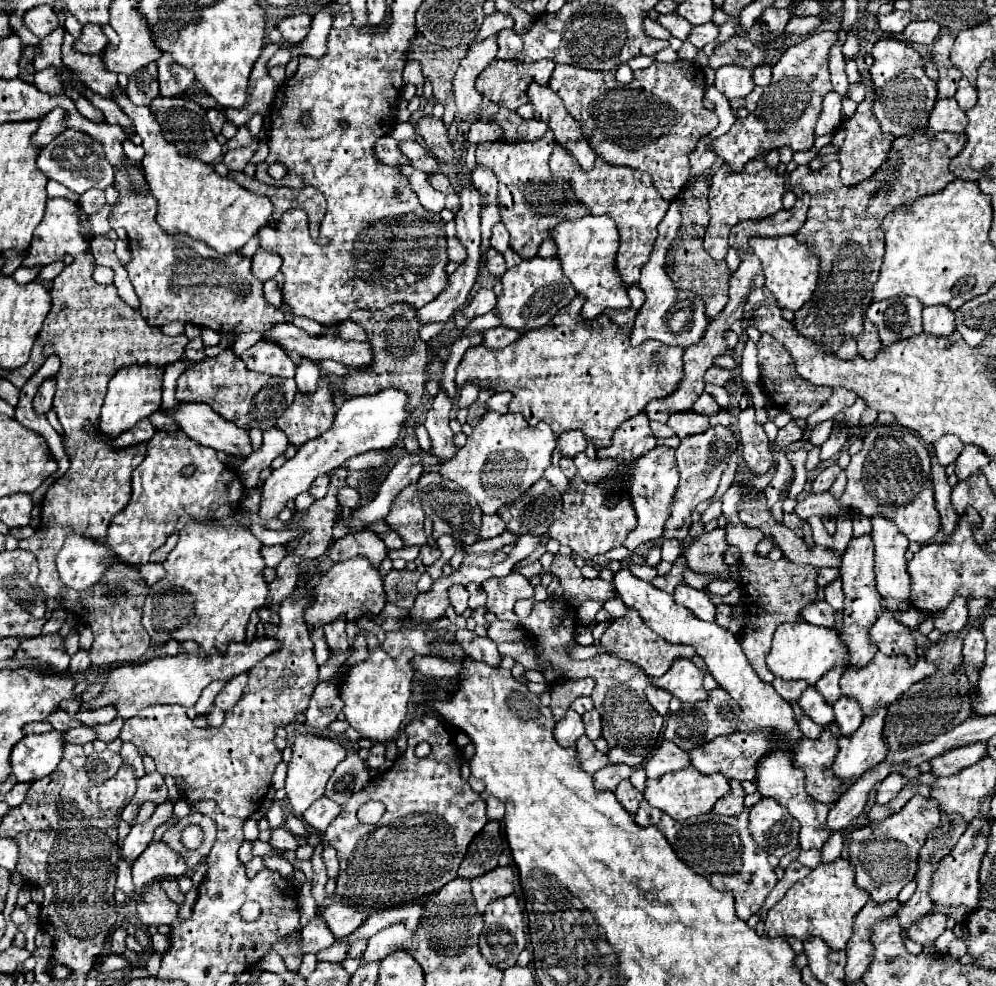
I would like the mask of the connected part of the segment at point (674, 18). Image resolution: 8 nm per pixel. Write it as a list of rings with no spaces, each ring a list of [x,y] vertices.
[[[668,13],[668,15],[660,15],[658,17],[658,23],[664,25],[674,37],[686,41],[690,37],[690,31],[692,31],[692,25],[690,21],[686,21],[684,17],[678,17],[678,13]]]

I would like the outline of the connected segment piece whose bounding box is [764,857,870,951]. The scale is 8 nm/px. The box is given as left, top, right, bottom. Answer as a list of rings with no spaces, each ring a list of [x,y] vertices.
[[[840,857],[840,859],[832,861],[832,863],[820,863],[816,869],[812,869],[812,873],[808,877],[804,877],[792,889],[788,889],[788,893],[768,911],[766,921],[764,921],[766,935],[768,937],[792,935],[796,939],[822,937],[830,949],[836,949],[836,951],[844,949],[848,939],[852,937],[852,931],[854,931],[854,917],[866,905],[868,899],[870,899],[870,895],[866,895],[864,889],[854,885],[854,867],[852,867],[852,863],[848,859]]]

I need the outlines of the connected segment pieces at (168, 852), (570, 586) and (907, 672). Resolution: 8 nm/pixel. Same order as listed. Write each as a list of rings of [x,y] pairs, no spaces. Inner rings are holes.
[[[154,841],[132,865],[132,879],[136,891],[142,891],[154,879],[176,879],[186,873],[186,865],[178,853],[174,853],[166,843]]]
[[[556,555],[554,557],[554,567],[550,571],[552,575],[556,575],[562,583],[562,597],[568,601],[569,605],[577,607],[586,599],[594,599],[594,601],[608,601],[614,599],[616,593],[612,589],[612,585],[600,577],[596,579],[586,579],[580,573],[580,567],[576,567],[576,563],[572,561],[572,557],[562,557]]]
[[[918,649],[918,663],[914,667],[910,667],[910,663],[906,661],[906,657],[902,655],[884,655],[884,653],[876,653],[876,657],[864,665],[864,667],[850,667],[844,671],[842,681],[840,681],[840,689],[844,697],[852,697],[860,703],[860,709],[864,713],[864,717],[872,715],[874,711],[878,711],[880,707],[890,705],[892,701],[896,701],[904,691],[908,691],[916,681],[922,681],[926,677],[930,677],[936,667],[930,665],[928,661],[924,661],[924,651]]]

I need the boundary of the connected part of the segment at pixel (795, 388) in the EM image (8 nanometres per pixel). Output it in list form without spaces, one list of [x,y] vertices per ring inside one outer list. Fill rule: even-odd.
[[[762,333],[760,341],[756,345],[758,345],[758,359],[760,359],[760,387],[768,401],[786,409],[792,417],[806,419],[830,397],[830,393],[832,393],[830,387],[816,387],[816,385],[808,383],[806,379],[798,377],[790,355],[786,353],[786,349],[782,345],[776,345],[776,339],[772,335]]]

